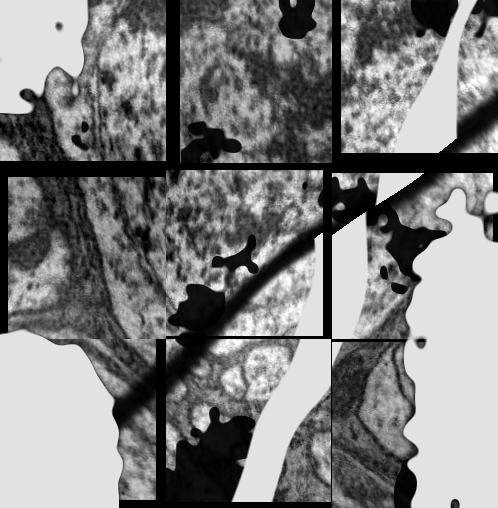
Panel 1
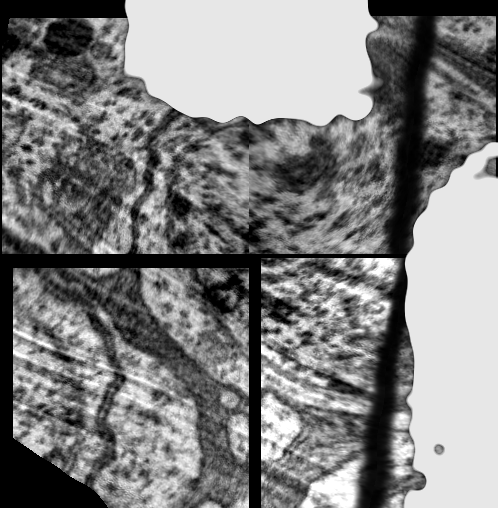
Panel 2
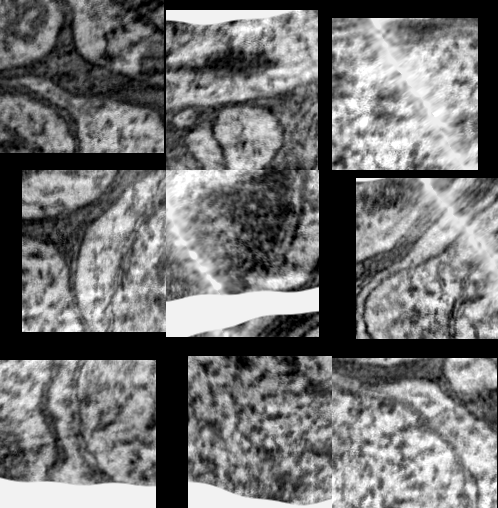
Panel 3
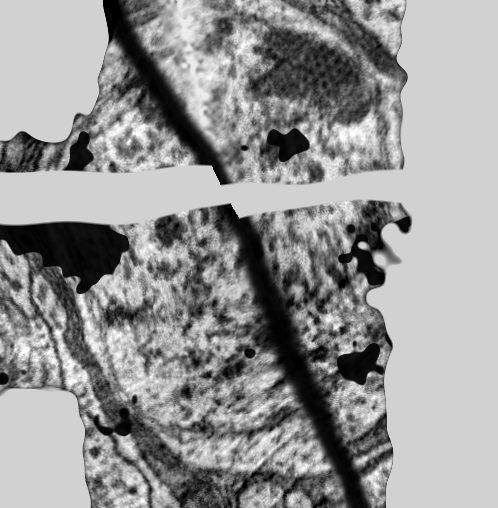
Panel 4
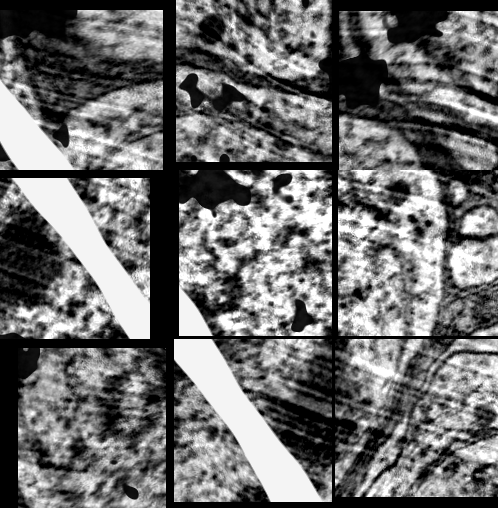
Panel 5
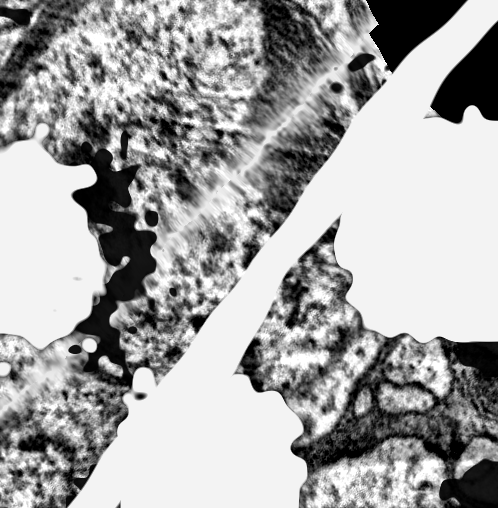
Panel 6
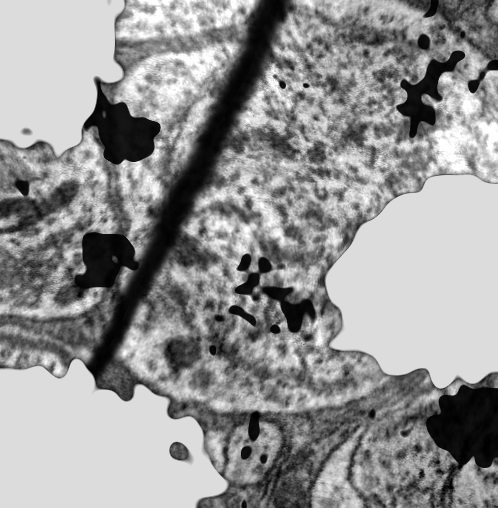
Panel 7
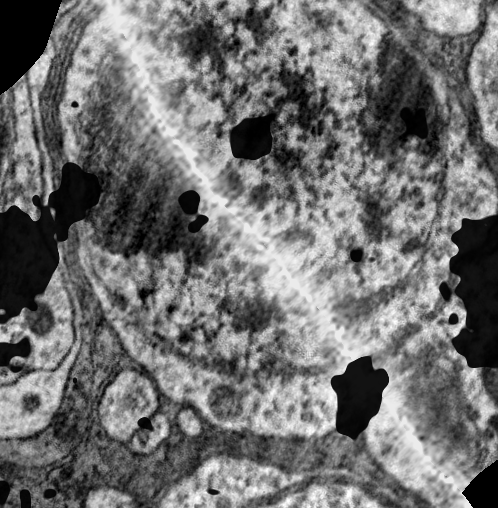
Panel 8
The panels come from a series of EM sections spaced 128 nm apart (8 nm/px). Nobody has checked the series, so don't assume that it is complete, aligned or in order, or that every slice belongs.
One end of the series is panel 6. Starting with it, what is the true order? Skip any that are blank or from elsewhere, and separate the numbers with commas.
6, 3, 2, 8, 7, 5, 1, 4

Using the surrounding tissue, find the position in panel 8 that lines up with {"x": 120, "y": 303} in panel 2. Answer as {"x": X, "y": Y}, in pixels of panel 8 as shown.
{"x": 325, "y": 453}

